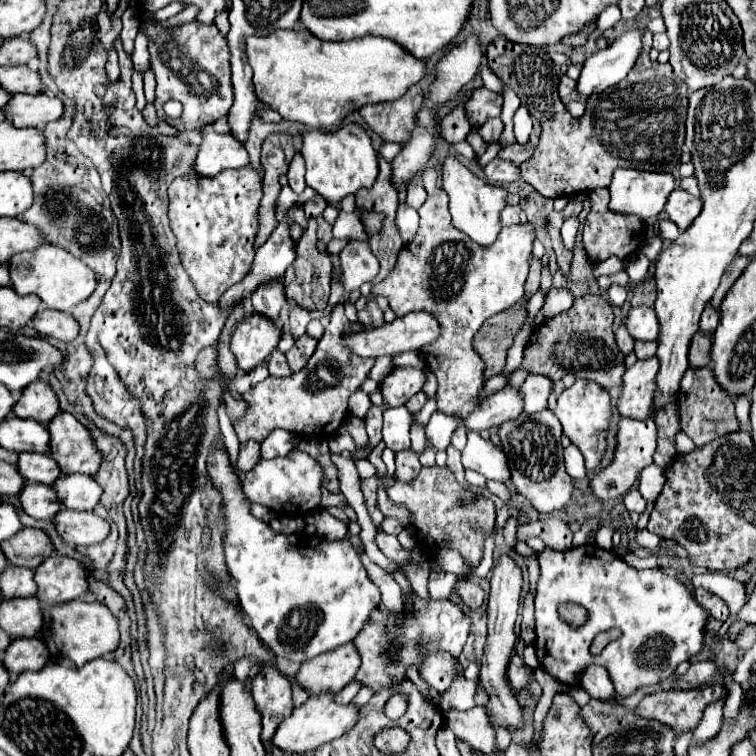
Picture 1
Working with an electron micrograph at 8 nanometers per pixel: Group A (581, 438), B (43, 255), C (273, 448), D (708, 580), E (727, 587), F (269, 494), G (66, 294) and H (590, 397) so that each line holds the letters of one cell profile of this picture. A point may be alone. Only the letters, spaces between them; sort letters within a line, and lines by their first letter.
A H
B G
C
D E
F

